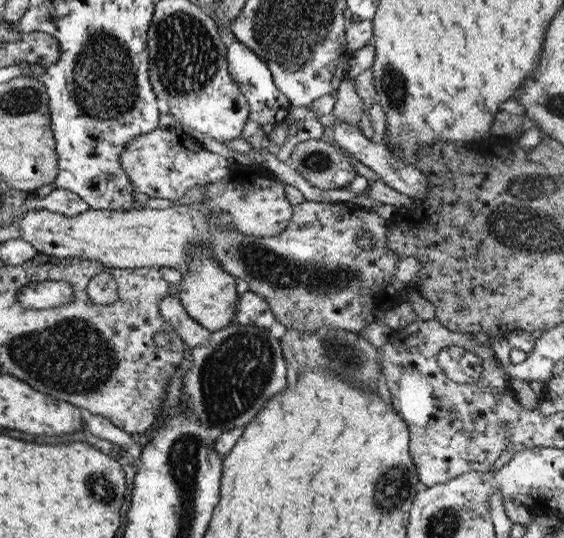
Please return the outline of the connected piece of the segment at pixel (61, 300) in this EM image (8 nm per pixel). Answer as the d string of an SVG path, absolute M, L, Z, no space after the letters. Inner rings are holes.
M34 281L18 291L18 302L22 302L26 311L55 308L68 304L72 298L72 287L66 281Z

